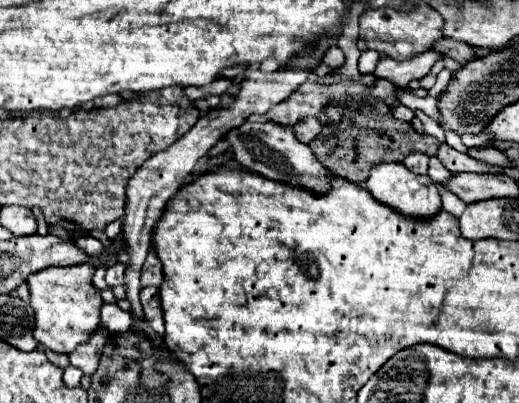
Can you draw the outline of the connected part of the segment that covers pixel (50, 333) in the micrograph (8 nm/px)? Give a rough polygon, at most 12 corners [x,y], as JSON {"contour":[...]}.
{"contour":[[96,266],[28,276],[34,338],[56,354],[86,344],[104,304]]}

